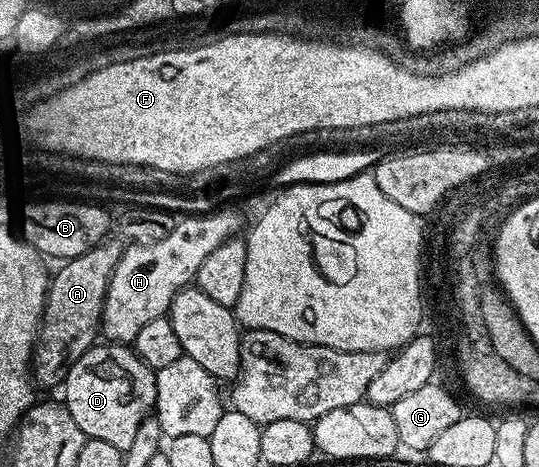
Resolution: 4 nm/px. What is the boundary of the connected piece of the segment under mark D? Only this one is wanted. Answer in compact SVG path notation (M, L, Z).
M97 342L93 344L91 348L86 350L86 354L82 354L82 358L78 358L78 362L74 362L68 367L68 373L62 385L62 393L63 392L64 397L62 397L62 403L65 408L70 410L70 418L74 418L74 422L78 422L78 426L84 432L85 437L89 440L110 442L110 446L118 446L121 450L128 449L134 439L134 434L138 431L138 426L142 425L144 419L151 417L154 409L157 407L156 372L146 362L142 362L142 358L137 356L129 345L117 344L115 342Z

